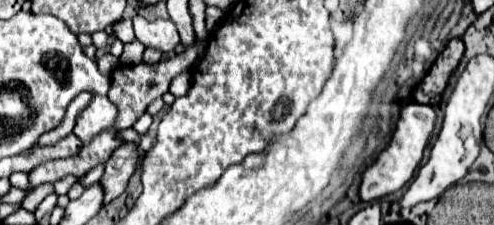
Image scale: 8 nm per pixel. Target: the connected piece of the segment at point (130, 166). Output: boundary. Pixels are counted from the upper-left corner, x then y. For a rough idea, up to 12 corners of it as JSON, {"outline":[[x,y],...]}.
{"outline":[[139,147],[113,151],[99,179],[103,205],[125,191],[137,167]]}

